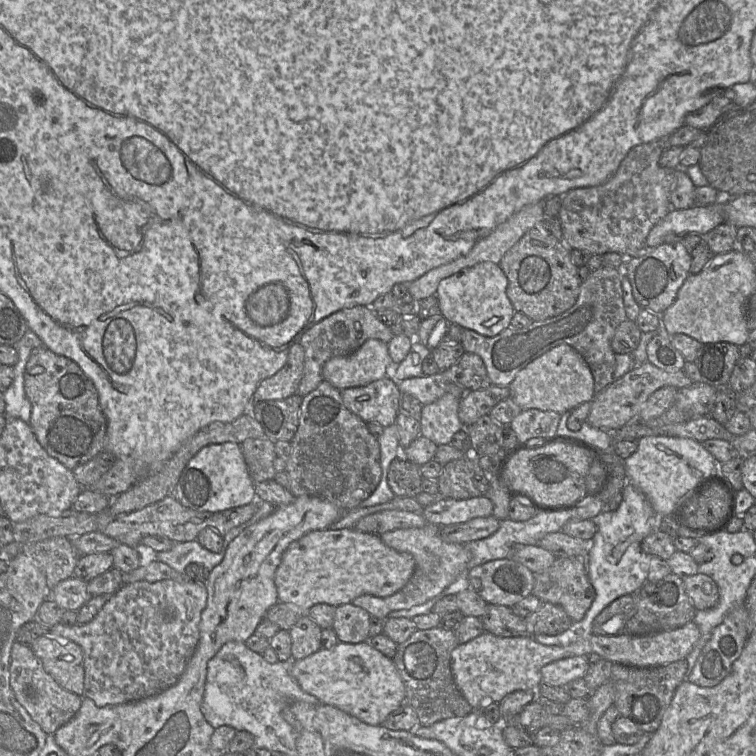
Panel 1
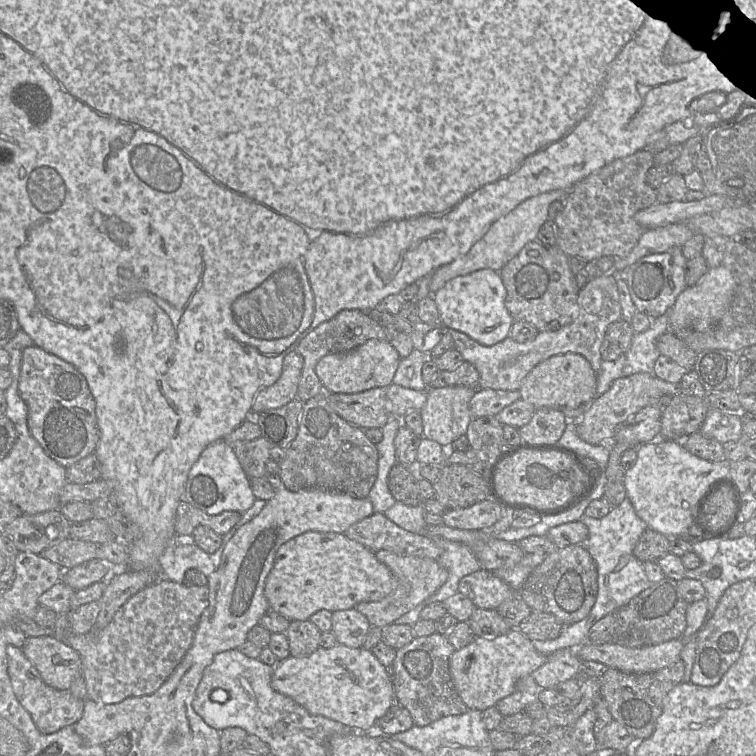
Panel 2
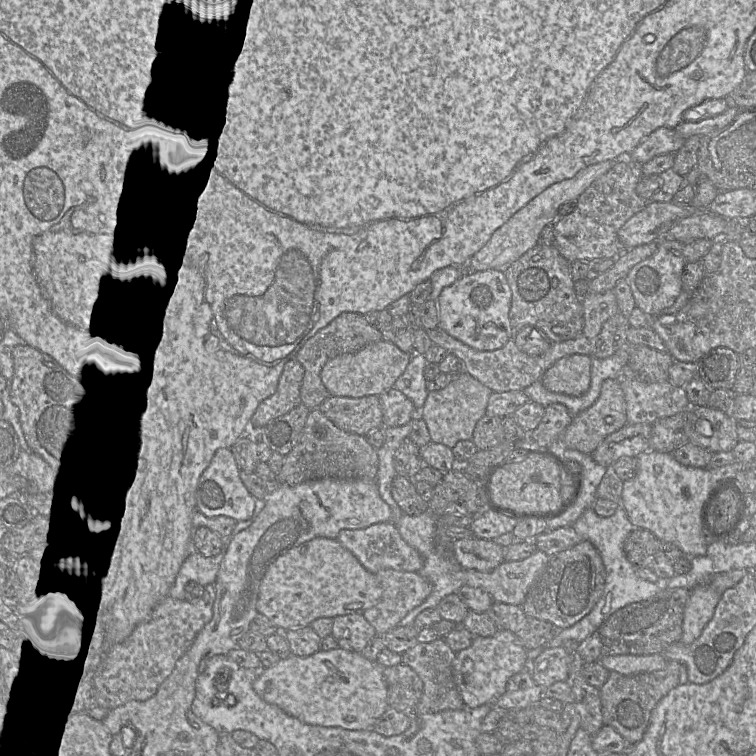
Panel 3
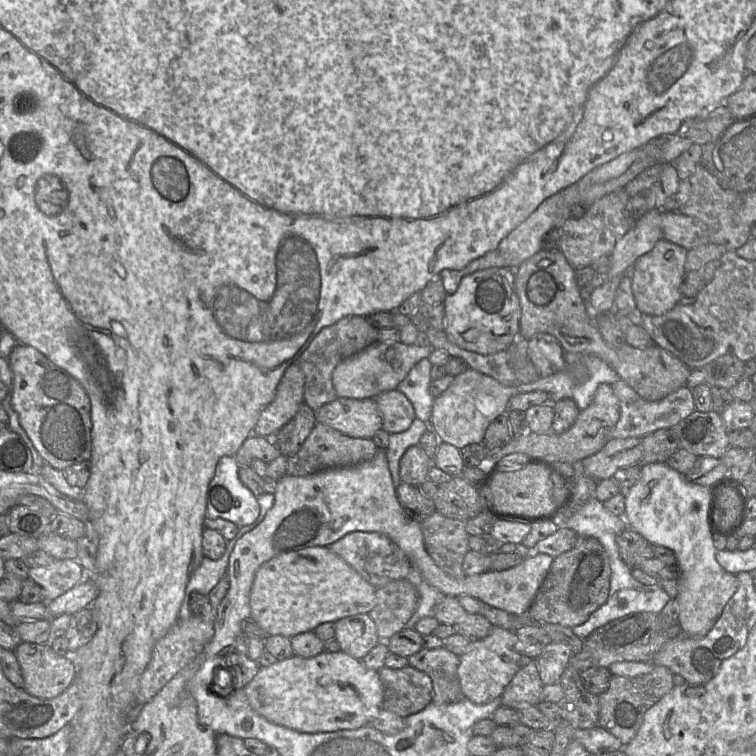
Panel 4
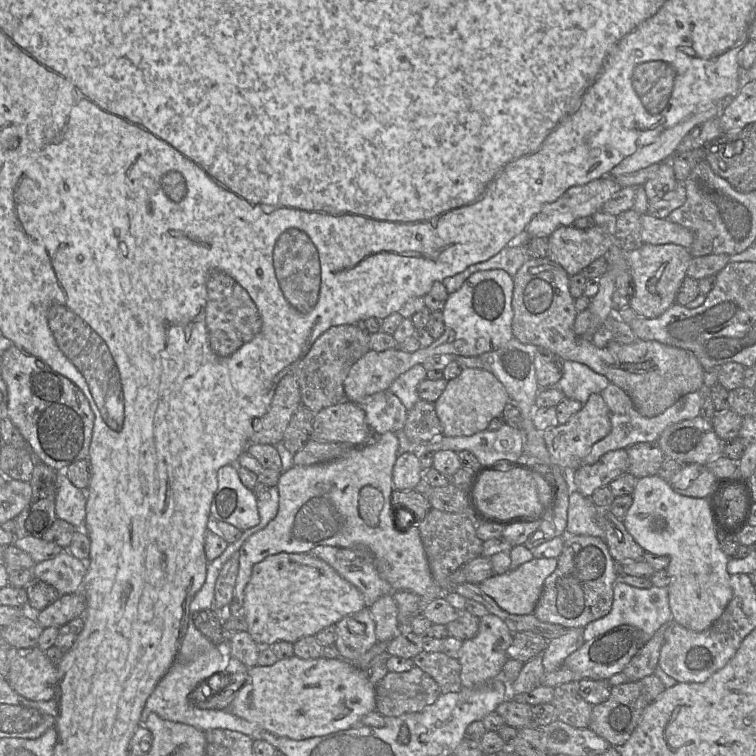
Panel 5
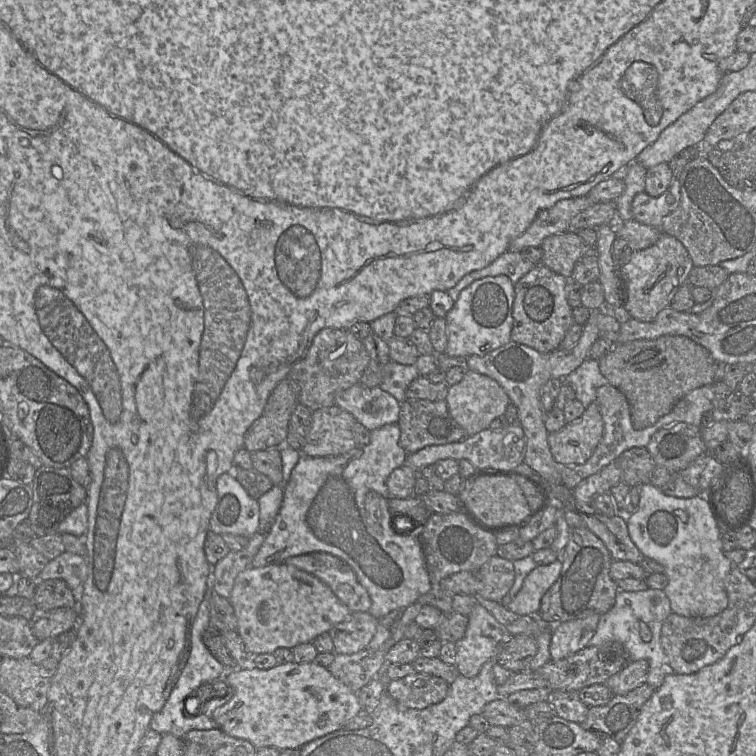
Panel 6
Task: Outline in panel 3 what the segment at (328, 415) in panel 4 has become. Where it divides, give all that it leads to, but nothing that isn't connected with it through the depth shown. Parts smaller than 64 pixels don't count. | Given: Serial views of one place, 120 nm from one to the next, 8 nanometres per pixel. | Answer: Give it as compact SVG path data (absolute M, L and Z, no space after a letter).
M329 396L317 408L338 428L366 436L383 427L379 396L360 398Z

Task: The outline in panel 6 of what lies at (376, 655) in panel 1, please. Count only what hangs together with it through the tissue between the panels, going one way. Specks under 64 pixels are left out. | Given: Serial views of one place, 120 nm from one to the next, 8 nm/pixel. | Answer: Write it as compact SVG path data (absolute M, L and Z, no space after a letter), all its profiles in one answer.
M313 662L277 664L270 669L230 669L222 678L233 691L232 698L217 708L212 718L229 736L249 741L256 749L275 747L279 750L300 749L306 743L334 732L362 709L357 692L335 678L330 671Z

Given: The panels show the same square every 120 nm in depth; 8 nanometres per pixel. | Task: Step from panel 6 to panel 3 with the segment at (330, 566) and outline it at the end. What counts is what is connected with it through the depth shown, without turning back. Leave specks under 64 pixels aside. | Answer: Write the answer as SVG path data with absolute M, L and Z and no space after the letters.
M391 522L377 523L362 529L341 530L336 539L373 574L383 569L417 572L423 566L423 559L418 551L401 537L395 524Z

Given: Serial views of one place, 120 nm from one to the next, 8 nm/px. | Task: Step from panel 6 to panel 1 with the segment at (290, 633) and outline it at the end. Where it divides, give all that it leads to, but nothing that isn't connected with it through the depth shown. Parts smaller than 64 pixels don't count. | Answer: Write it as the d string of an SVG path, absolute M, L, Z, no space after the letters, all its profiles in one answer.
M355 528L325 529L309 532L287 547L274 581L278 601L294 604L306 613L318 603L337 607L361 595L390 596L406 585L414 570L413 556L388 547L378 534Z

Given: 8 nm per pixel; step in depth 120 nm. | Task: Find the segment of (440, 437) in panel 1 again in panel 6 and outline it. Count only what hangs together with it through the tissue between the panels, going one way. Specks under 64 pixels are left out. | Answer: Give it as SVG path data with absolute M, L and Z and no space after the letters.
M471 370L465 371L460 382L449 386L445 401L449 414L464 429L467 436L489 429L491 422L503 416L510 404L508 395L494 379Z

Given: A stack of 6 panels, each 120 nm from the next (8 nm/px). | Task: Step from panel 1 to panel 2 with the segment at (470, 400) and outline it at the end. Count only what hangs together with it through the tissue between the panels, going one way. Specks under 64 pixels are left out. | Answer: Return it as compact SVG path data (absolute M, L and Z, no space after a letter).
M476 388L469 408L472 417L496 416L506 406L521 398L518 390Z

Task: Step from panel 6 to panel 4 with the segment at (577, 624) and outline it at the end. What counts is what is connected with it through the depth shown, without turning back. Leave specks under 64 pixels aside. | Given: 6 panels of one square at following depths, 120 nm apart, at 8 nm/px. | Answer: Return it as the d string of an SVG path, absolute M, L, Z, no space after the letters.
M551 642L547 645L536 659L542 683L558 683L572 656L573 651L568 644Z

